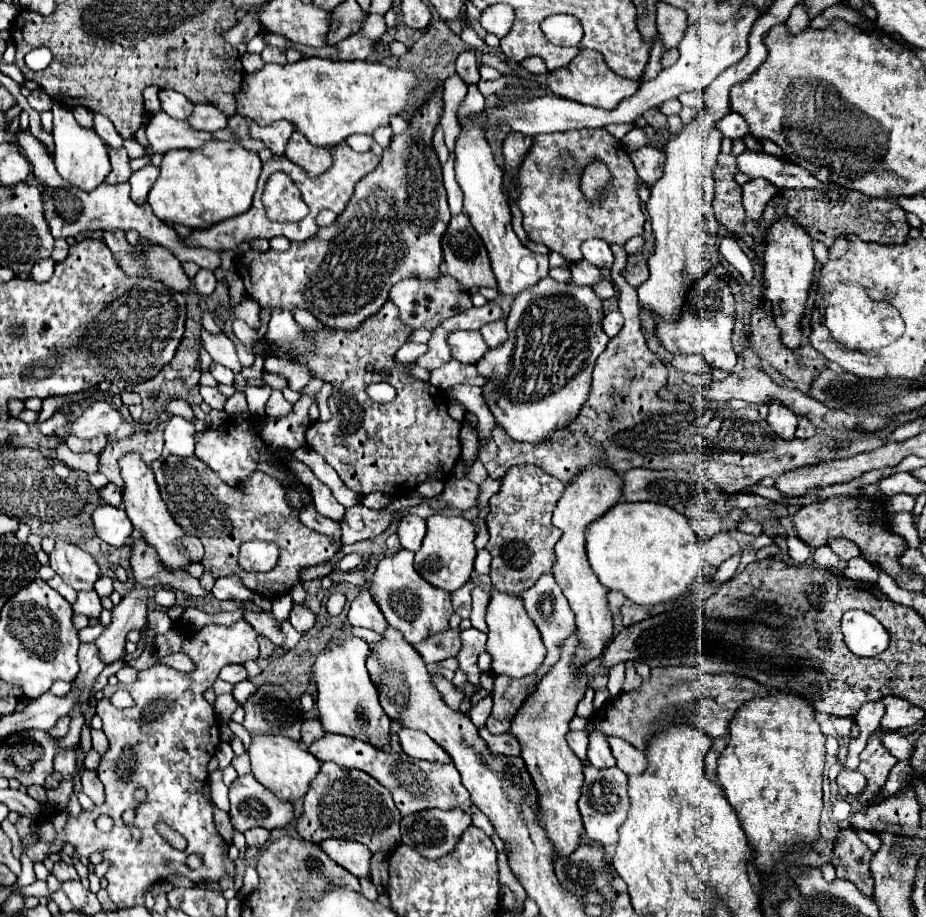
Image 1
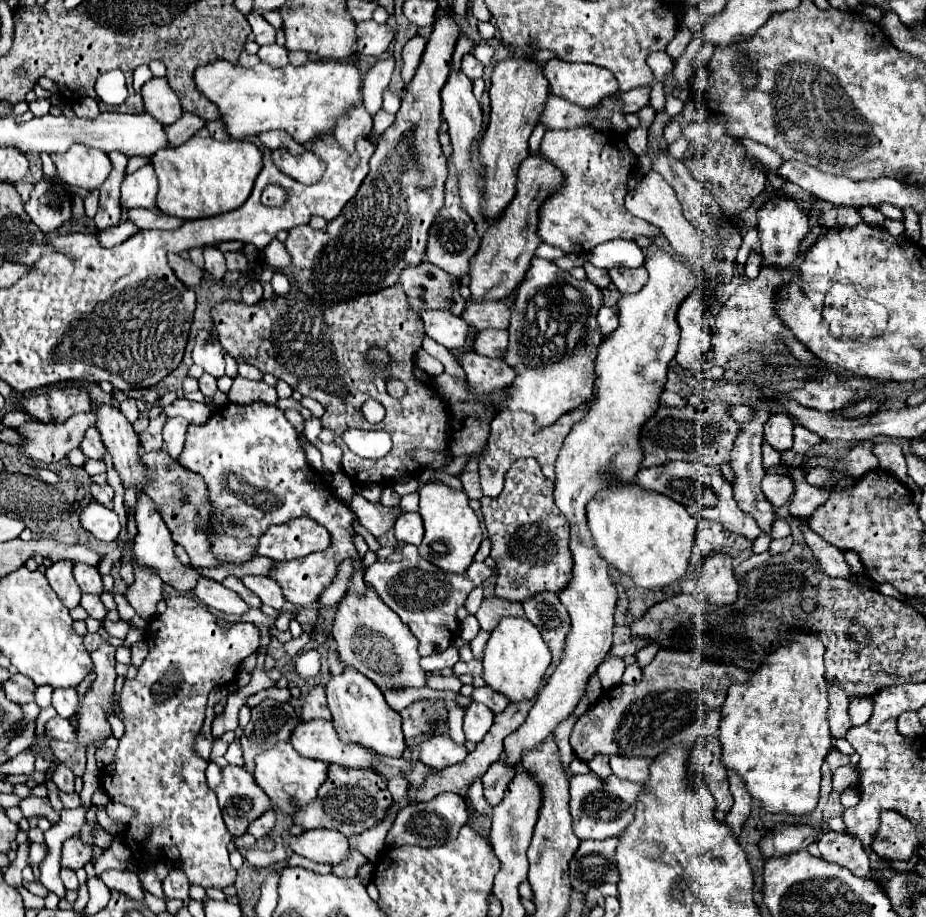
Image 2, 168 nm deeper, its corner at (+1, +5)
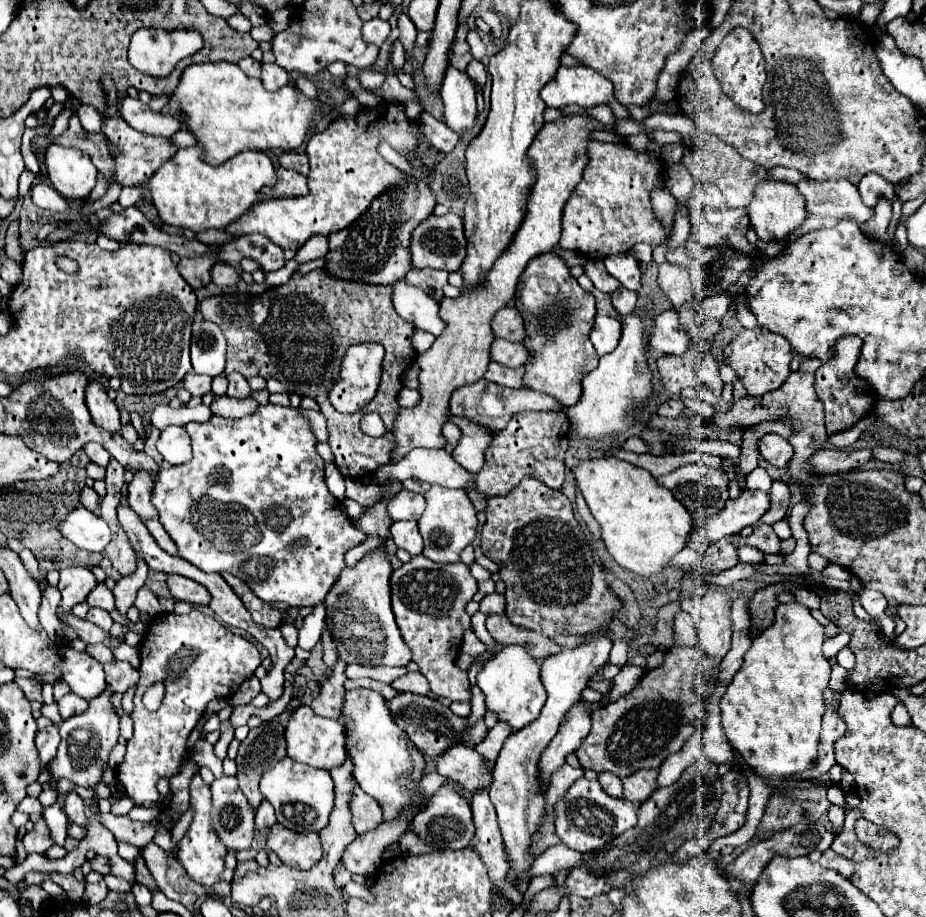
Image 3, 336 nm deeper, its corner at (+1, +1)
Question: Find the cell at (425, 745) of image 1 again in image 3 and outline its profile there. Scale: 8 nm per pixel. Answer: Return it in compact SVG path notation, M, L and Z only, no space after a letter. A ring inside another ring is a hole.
M457 744L439 756L437 772L445 778L453 778L459 786L465 786L465 790L469 790L469 798L477 790L487 790L493 782L493 768L485 766L485 758L465 744Z

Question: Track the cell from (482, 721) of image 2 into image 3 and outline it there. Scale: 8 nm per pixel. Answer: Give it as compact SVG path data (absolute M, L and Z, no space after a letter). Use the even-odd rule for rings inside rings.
M415 556L407 564L403 564L399 570L393 572L391 576L391 602L393 602L393 614L395 622L399 626L403 642L409 646L413 654L413 662L419 666L419 672L429 680L431 692L435 696L449 698L451 702L461 702L461 700L471 700L469 696L469 678L467 672L459 670L457 666L457 656L461 652L461 640L467 630L471 630L471 618L465 612L467 602L473 598L477 592L477 582L469 572L469 566L463 562L453 562L453 564L439 564L433 562L425 556Z

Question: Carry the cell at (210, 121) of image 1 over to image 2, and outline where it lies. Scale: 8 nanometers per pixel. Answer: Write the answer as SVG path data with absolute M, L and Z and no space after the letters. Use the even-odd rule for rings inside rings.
M183 112L183 116L181 116L177 122L165 126L165 130L167 130L167 134L169 134L171 146L181 146L181 144L187 142L191 136L195 136L203 126L205 126L205 120L203 120L203 118L199 118L197 114Z

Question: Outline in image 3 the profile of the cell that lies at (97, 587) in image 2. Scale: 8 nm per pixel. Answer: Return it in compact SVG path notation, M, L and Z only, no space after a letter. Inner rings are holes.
M99 584L87 598L89 606L95 606L95 608L101 608L101 610L107 610L107 612L113 612L117 606L115 606L115 596L113 592L105 586L105 584Z

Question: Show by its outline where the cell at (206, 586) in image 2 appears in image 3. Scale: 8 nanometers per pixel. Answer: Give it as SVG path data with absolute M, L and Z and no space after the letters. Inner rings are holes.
M169 574L167 576L167 588L175 600L191 602L195 606L207 606L209 604L209 592L205 590L205 586L193 582L185 576Z

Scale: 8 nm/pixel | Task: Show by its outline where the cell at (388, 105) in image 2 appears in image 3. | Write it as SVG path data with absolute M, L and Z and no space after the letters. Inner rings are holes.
M363 70L357 78L359 78L359 82L361 82L363 88L379 88L381 82L385 80L383 74L377 74L377 72L373 72L373 70Z

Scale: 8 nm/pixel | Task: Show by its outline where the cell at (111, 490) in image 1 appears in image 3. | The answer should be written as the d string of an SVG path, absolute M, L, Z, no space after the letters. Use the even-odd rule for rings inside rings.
M87 486L79 492L79 502L81 502L87 510L91 510L91 512L95 512L95 510L99 508L99 496L97 496L97 492L95 492L93 488L87 488Z

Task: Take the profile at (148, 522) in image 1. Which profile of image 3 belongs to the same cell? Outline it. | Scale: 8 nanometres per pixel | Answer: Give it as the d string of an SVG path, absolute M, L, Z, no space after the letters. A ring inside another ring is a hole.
M89 380L85 390L85 404L93 416L93 422L105 430L121 430L119 422L119 408L117 404L107 396L107 390L101 382Z

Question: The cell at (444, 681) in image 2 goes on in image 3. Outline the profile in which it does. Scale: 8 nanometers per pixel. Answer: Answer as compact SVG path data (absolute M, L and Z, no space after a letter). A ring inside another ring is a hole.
M407 672L405 676L393 680L391 686L397 692L413 692L413 694L421 694L421 696L425 696L429 692L429 682L419 672Z

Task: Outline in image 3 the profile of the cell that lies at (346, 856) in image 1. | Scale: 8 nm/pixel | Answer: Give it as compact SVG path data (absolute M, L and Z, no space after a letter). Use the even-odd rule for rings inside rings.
M273 824L267 834L267 848L273 850L281 862L295 870L311 870L323 856L319 834L297 834Z

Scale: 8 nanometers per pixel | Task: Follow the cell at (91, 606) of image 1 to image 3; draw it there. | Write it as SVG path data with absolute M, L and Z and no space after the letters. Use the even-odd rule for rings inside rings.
M89 608L87 620L93 622L95 626L99 626L99 628L105 630L105 632L109 632L111 626L113 626L113 620L111 620L109 612L105 612L105 610L101 610L101 608Z

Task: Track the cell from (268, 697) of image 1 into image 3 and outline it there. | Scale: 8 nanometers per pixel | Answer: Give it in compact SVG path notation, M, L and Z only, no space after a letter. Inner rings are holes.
M277 720L263 722L257 728L251 728L249 736L241 742L237 754L237 780L247 796L249 804L257 808L263 800L259 792L259 780L265 770L273 768L275 762L285 758L285 736L283 726Z

